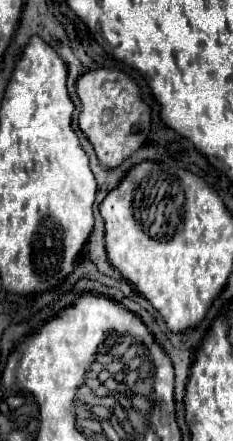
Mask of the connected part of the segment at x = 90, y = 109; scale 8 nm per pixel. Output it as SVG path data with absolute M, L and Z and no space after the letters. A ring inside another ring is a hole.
M93 69L79 77L77 95L81 99L79 127L95 147L99 163L115 169L133 155L147 139L151 111L139 95L137 83L119 69Z

